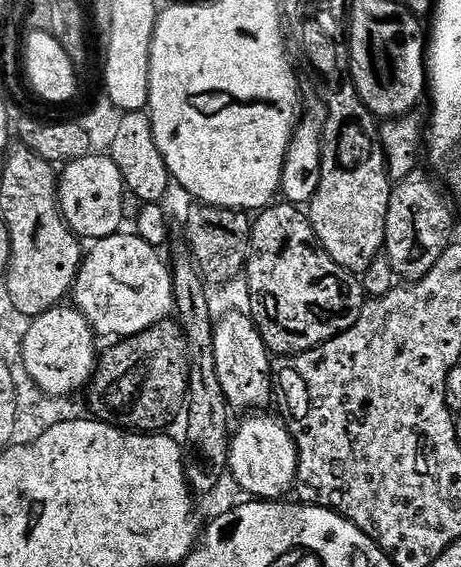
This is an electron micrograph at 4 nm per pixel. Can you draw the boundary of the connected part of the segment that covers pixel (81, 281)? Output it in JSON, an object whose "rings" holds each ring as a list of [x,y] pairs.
{"rings":[[[115,232],[90,246],[72,287],[72,304],[101,337],[131,338],[168,320],[176,312],[170,266],[161,259],[161,253],[137,233],[125,232]]]}

